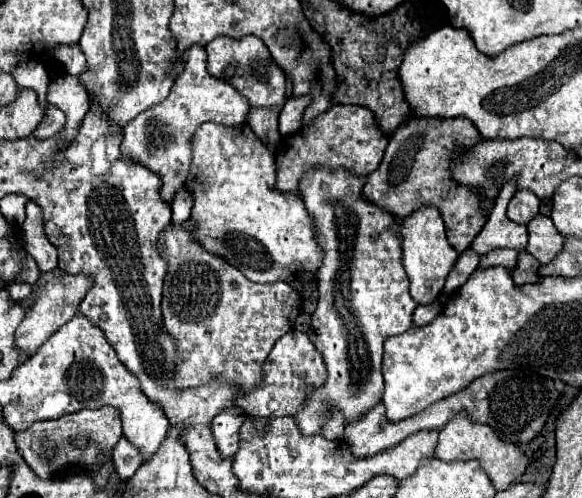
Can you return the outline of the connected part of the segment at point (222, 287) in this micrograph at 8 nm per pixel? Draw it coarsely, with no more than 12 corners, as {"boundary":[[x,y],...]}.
{"boundary":[[189,221],[161,255],[177,387],[243,391],[303,297],[201,249]]}

